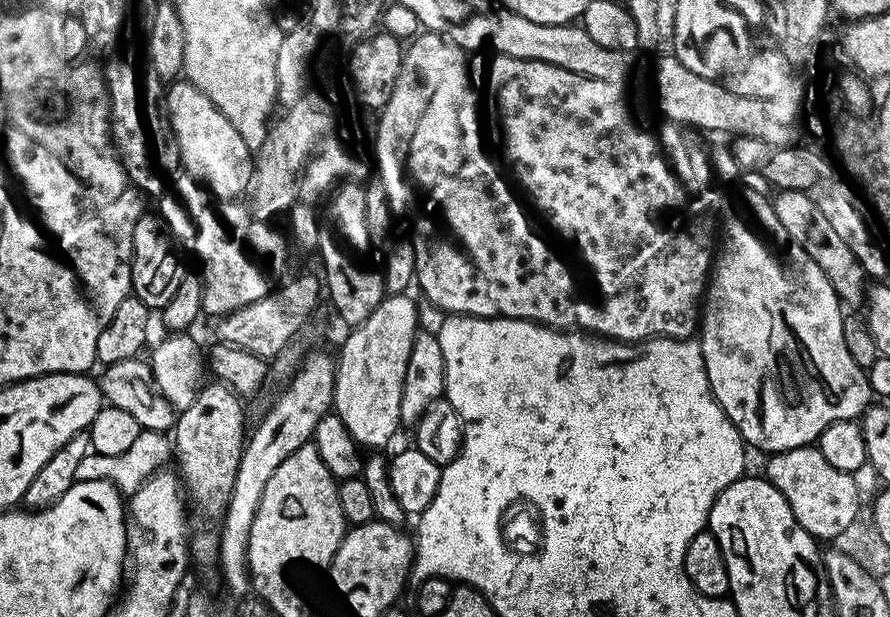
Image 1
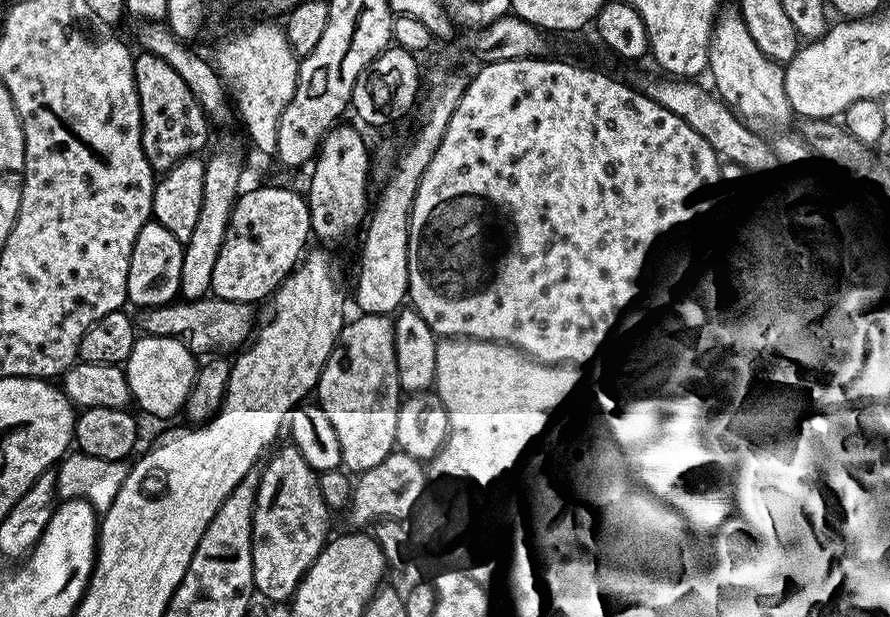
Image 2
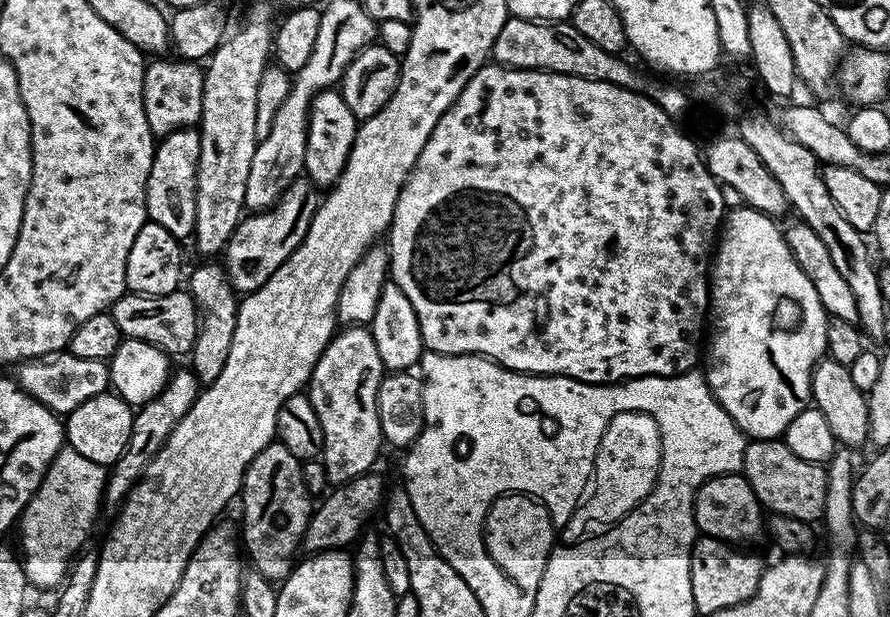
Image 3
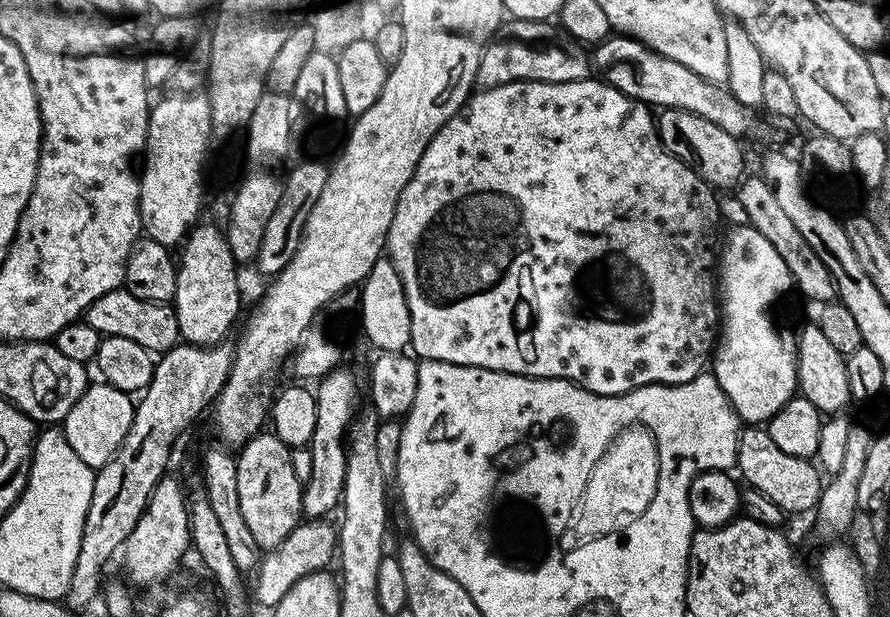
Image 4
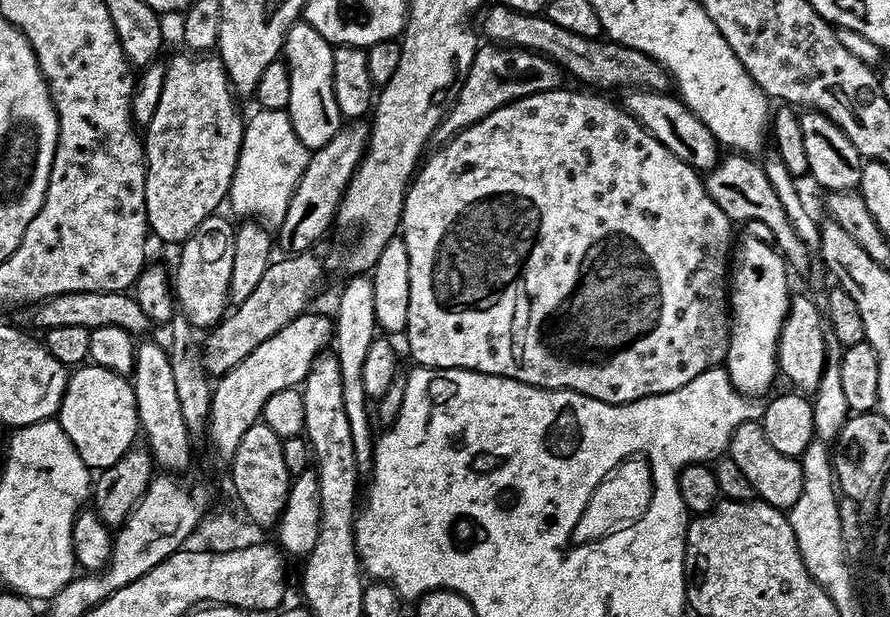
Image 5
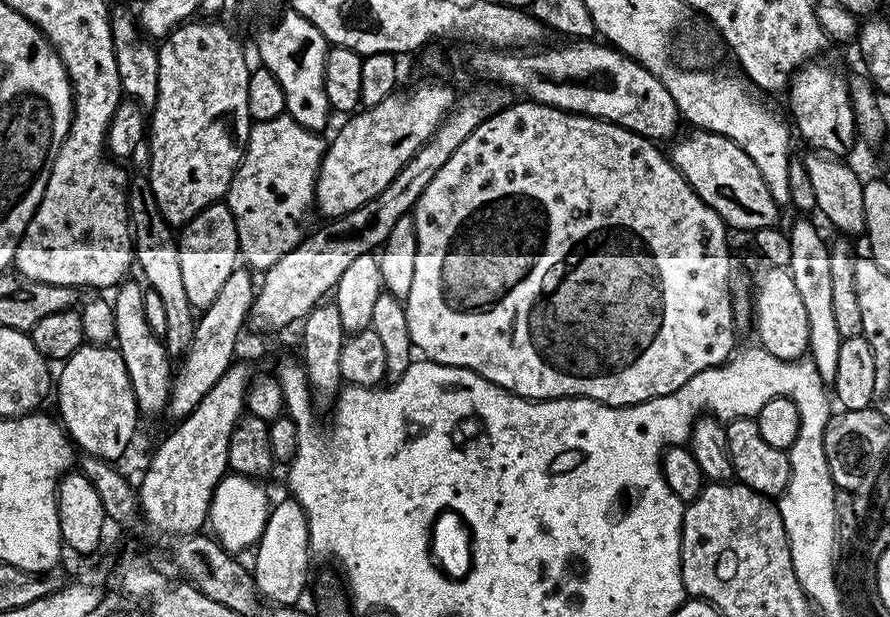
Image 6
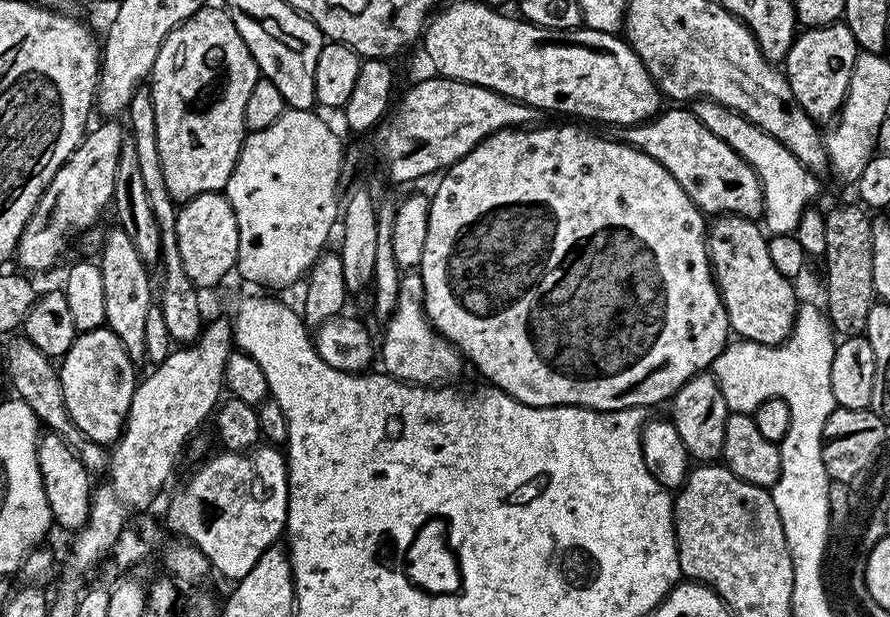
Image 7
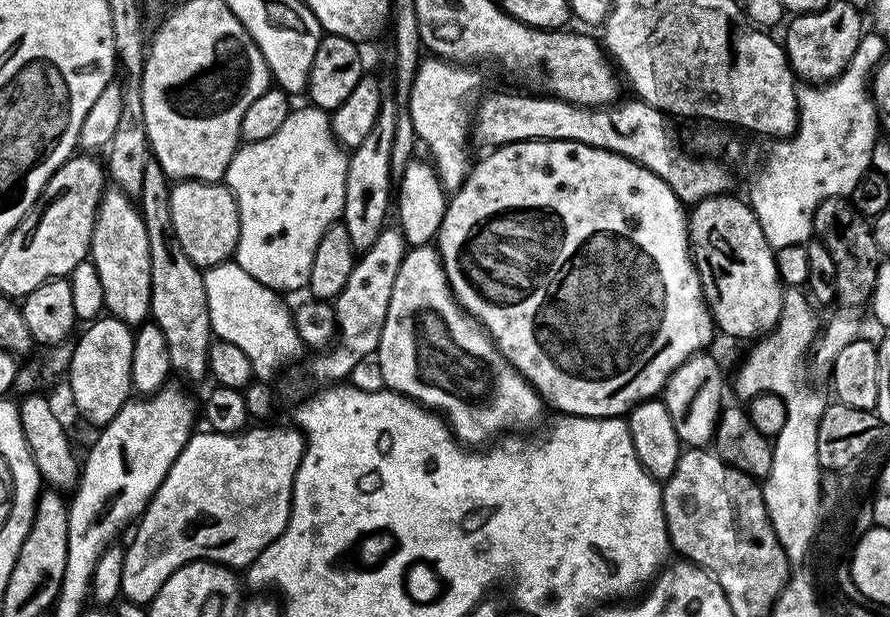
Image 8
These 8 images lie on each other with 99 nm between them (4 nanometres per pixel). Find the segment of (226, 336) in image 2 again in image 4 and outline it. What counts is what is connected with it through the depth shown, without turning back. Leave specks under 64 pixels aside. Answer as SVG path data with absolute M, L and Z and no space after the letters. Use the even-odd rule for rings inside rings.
M126 290L102 294L102 298L95 300L85 310L82 319L84 323L94 326L94 330L98 330L101 337L128 338L151 354L169 352L181 343L178 318L175 307L171 303L159 304L153 300L143 300Z

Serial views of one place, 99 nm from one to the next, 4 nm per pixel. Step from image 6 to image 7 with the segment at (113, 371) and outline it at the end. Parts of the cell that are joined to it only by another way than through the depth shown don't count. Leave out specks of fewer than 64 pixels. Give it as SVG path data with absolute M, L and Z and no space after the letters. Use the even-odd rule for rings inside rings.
M107 326L81 332L74 346L59 361L62 397L74 425L88 439L103 446L115 445L124 433L130 402L136 393L137 365L129 359L119 338Z

